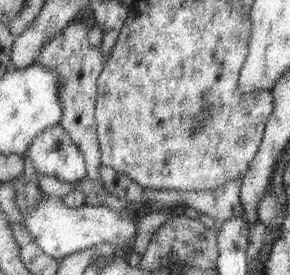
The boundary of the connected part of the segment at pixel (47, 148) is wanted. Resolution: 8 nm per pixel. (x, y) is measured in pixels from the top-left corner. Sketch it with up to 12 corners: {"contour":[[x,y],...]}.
{"contour":[[61,125],[24,156],[36,173],[88,179],[87,158]]}

